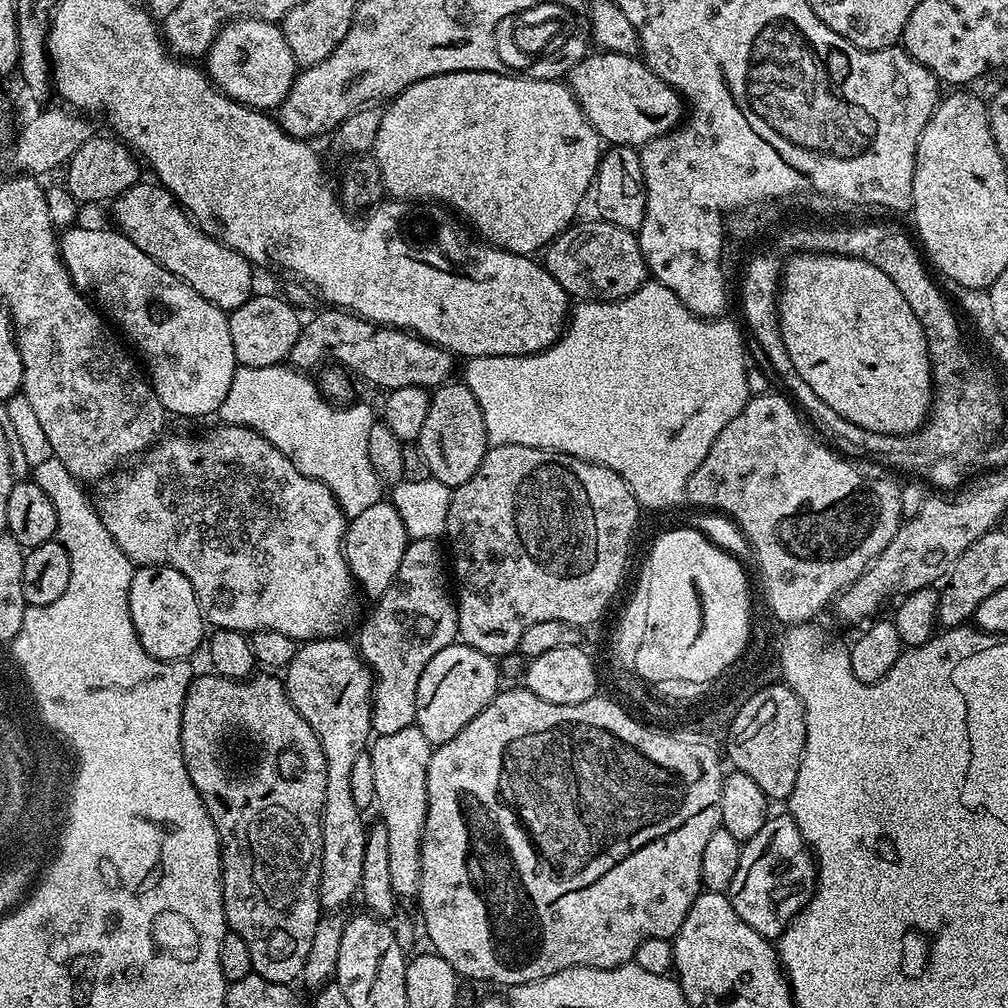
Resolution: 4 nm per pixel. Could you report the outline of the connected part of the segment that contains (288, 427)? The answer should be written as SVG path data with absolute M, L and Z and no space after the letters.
M279 364L270 366L269 368L242 368L240 367L240 376L234 374L234 378L230 382L230 390L226 390L226 398L222 398L222 406L218 413L219 423L221 425L237 424L243 428L252 428L255 432L259 432L261 436L265 436L278 450L282 450L282 454L286 454L286 458L290 458L290 462L294 462L294 466L306 478L314 478L318 482L322 482L334 494L334 498L340 504L340 508L344 511L345 517L351 518L363 512L370 506L377 504L382 498L382 485L378 474L374 474L374 466L370 466L369 439L372 425L377 423L378 416L372 413L372 408L368 404L356 404L357 402L345 403L341 406L339 403L333 403L320 392L317 381L311 375L305 374L301 369L295 366L281 367Z

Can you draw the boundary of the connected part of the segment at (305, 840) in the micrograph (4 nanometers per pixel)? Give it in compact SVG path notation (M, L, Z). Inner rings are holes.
M207 674L197 675L182 706L182 750L186 770L190 780L198 790L202 802L208 807L210 818L218 830L220 839L220 867L224 886L224 918L227 927L238 933L250 946L250 962L253 973L266 978L275 984L291 985L292 980L301 979L306 958L310 954L310 942L314 942L314 930L322 915L320 907L320 871L322 870L322 826L320 815L324 809L326 798L326 758L320 745L320 739L314 734L311 726L304 721L288 701L288 693L284 690L284 681L276 674L256 674L247 680L231 680L225 676Z

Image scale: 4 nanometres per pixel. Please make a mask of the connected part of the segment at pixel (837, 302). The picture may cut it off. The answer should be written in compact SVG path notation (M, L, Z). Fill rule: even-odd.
M797 252L788 256L783 262L783 275L780 277L779 300L776 302L776 314L780 325L780 337L786 346L786 354L790 354L790 361L794 364L794 370L802 376L803 381L830 410L842 414L850 422L862 426L871 432L881 432L887 436L906 436L916 434L923 429L929 415L933 398L932 363L928 357L926 346L926 334L922 334L922 326L918 318L914 318L914 310L902 298L898 286L886 278L886 274L878 270L870 262L862 261L857 257L837 256L828 252Z

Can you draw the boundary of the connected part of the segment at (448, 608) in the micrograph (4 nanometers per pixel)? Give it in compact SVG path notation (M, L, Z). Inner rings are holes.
M412 540L409 543L406 554L402 554L398 574L394 574L394 582L390 582L390 586L386 586L386 594L375 601L376 609L369 614L360 632L358 647L374 677L372 727L376 736L398 734L398 730L406 730L415 725L418 678L422 670L426 670L426 662L430 662L438 650L453 643L458 636L456 602L449 584L450 572L446 567L445 553L444 556L440 553L438 545L436 540Z

